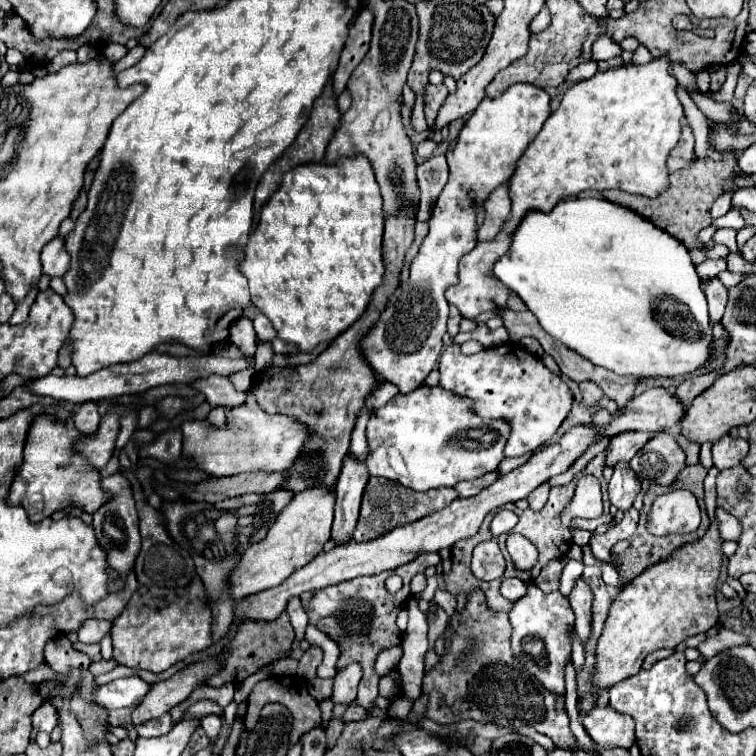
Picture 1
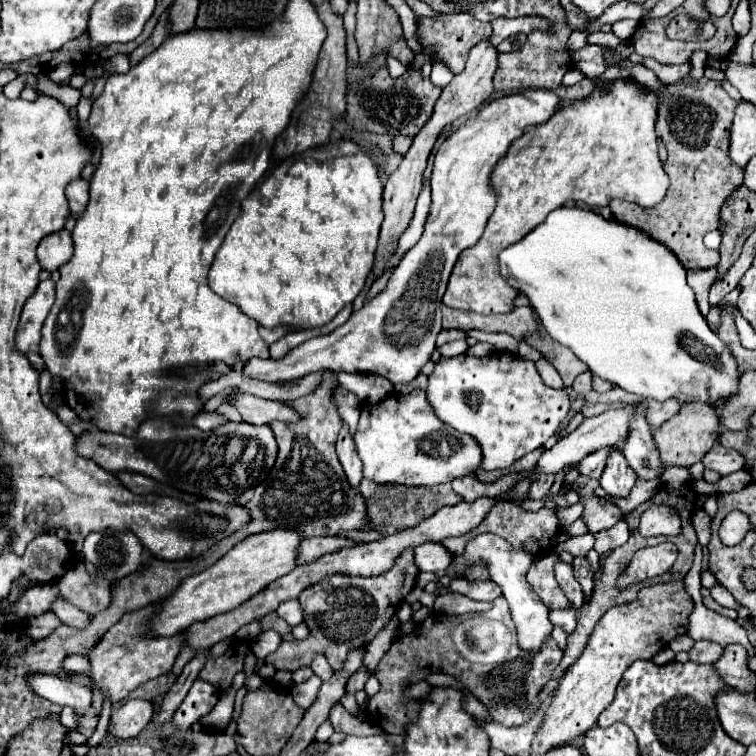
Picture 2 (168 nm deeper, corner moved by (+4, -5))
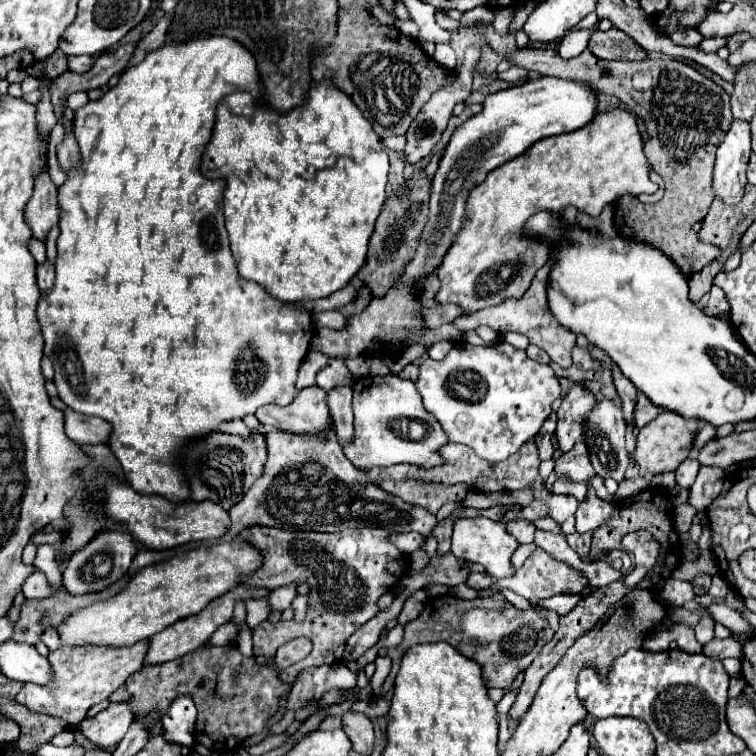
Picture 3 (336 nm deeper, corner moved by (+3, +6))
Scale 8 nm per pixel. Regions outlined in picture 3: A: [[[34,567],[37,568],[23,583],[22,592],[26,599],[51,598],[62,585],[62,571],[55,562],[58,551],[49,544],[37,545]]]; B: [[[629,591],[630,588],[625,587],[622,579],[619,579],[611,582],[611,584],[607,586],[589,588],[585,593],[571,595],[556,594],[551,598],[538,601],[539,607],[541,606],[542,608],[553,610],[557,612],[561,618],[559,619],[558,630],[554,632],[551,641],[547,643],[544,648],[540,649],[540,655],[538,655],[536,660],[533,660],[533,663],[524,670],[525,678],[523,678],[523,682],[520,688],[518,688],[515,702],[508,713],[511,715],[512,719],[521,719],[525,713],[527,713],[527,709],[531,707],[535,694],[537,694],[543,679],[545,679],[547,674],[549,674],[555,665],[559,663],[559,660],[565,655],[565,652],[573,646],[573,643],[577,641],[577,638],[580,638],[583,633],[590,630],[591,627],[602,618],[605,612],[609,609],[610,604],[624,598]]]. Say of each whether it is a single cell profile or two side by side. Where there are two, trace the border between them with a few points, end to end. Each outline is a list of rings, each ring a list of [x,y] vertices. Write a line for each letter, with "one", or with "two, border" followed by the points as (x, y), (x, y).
A: two, border (37, 569), (48, 579), (57, 588)
B: two, border (585, 593), (572, 608), (560, 616)

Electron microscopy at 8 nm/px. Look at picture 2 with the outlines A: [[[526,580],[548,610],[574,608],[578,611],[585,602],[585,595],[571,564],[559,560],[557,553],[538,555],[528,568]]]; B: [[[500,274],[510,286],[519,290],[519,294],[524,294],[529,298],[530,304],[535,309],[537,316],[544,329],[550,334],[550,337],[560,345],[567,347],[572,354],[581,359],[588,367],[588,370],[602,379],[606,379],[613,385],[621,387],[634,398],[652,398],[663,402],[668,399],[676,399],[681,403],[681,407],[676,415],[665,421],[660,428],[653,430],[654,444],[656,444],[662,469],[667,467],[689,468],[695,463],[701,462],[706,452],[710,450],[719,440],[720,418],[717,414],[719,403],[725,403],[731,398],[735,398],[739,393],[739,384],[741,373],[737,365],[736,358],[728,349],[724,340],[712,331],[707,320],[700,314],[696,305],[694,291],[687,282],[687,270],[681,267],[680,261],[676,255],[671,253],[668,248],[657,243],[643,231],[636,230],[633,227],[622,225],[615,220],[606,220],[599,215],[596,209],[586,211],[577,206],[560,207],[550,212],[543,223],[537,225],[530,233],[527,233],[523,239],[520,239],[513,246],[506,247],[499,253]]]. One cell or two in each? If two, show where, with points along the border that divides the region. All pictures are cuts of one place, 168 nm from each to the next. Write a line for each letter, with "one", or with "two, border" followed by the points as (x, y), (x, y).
A: two, border (558, 559), (553, 565), (553, 577), (573, 607)
B: two, border (681, 404), (696, 400), (717, 406)

